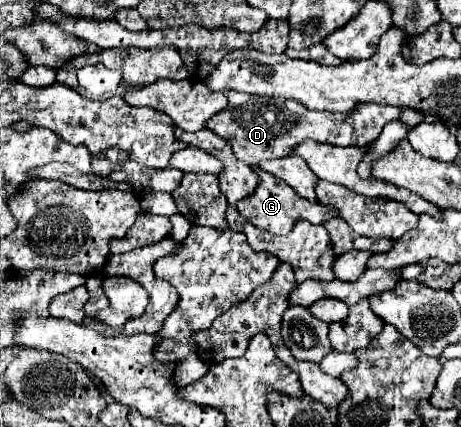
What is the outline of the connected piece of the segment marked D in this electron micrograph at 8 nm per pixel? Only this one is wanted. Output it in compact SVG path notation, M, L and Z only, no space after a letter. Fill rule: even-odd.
M228 92L228 108L210 118L206 126L230 142L238 160L254 168L264 160L286 158L298 142L308 138L334 146L370 146L380 136L382 128L398 118L400 108L380 106L374 102L362 102L362 106L356 106L350 114L338 114L306 110L306 106L290 98L262 98L242 92Z

